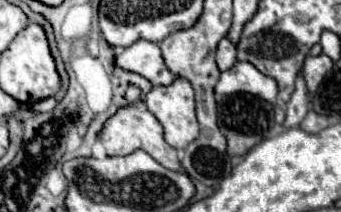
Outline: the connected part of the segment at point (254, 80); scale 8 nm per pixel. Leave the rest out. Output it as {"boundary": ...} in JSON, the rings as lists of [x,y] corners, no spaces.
{"boundary":[[[237,63],[233,69],[223,71],[219,77],[219,83],[215,87],[217,93],[251,93],[265,101],[269,101],[275,109],[275,121],[283,125],[285,111],[277,105],[277,81],[273,77],[263,75],[255,65],[251,63]]]}

